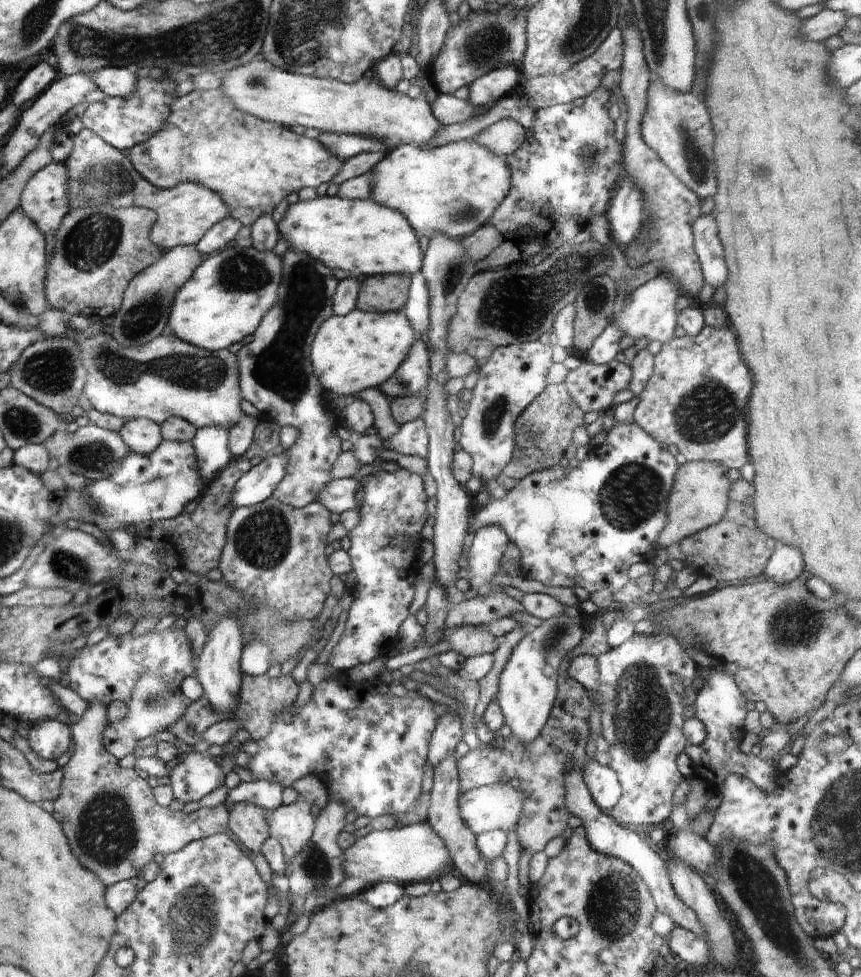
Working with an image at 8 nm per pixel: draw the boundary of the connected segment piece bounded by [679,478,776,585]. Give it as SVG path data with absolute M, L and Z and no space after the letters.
M745 479L732 481L730 496L728 496L728 510L718 524L702 529L683 538L680 550L684 553L684 564L692 564L699 575L709 575L720 585L727 585L736 580L750 580L756 578L766 570L766 562L776 546L776 540L766 536L756 524L754 512L754 486Z

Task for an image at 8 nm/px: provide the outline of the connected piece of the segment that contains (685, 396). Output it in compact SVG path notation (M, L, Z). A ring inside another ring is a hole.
M708 325L696 335L690 336L685 334L682 337L674 336L668 344L663 344L660 352L654 357L655 363L653 368L653 374L648 380L645 389L640 394L640 402L634 409L633 422L640 428L643 428L650 436L654 437L660 444L670 446L670 444L678 448L678 452L686 458L688 462L712 462L714 464L722 464L726 468L741 468L748 462L748 442L746 442L746 404L748 404L748 398L750 398L750 388L752 388L752 382L750 382L750 372L748 368L744 366L742 358L740 358L740 350L738 350L738 342L736 342L736 336L730 332L730 326L722 326L722 328L712 328Z

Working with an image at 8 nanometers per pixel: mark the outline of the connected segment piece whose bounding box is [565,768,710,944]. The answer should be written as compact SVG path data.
M578 768L576 770L570 770L568 776L566 776L566 808L571 815L578 816L582 822L582 827L586 832L586 838L588 844L598 853L606 856L612 856L622 862L626 862L628 866L632 866L632 870L644 880L644 884L648 886L650 894L654 899L657 912L666 914L669 916L674 924L682 926L690 932L694 932L698 938L702 938L706 944L710 944L710 938L708 938L708 932L704 930L702 922L698 920L696 912L692 908L688 908L686 904L680 900L674 890L672 890L672 884L670 884L670 878L668 878L668 872L664 868L664 861L662 857L657 853L655 847L652 844L647 844L634 830L628 829L623 825L619 825L610 814L604 812L594 802L590 790L586 786L583 769Z

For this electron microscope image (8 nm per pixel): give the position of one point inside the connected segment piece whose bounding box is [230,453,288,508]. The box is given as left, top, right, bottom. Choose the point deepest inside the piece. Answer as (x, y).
(258, 484)

